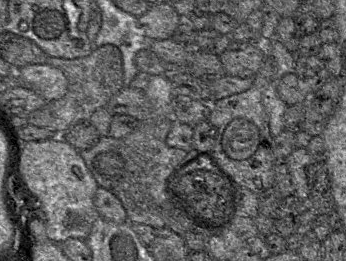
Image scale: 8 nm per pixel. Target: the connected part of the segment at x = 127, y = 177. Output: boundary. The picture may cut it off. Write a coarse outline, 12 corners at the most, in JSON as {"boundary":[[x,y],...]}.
{"boundary":[[112,116],[80,151],[130,223],[163,228],[164,181],[187,151],[173,117]]}

